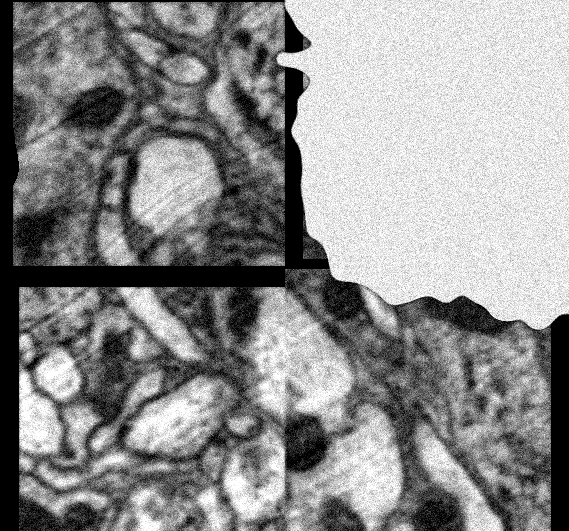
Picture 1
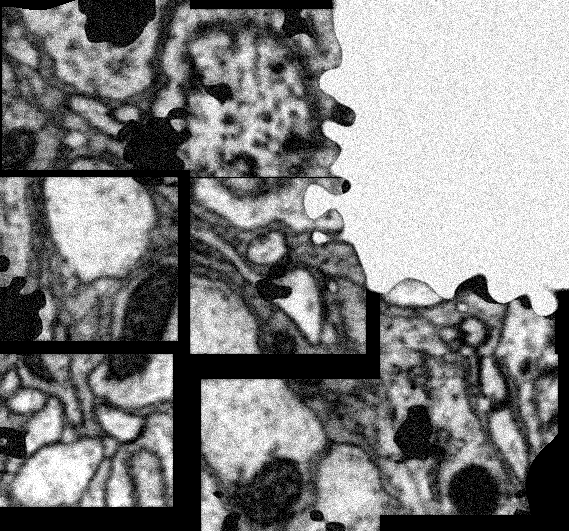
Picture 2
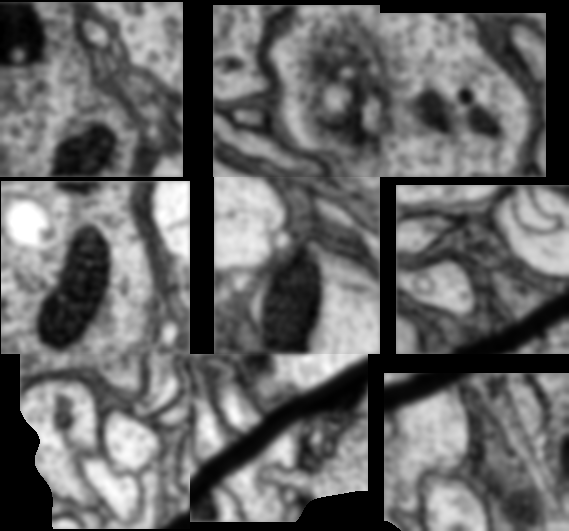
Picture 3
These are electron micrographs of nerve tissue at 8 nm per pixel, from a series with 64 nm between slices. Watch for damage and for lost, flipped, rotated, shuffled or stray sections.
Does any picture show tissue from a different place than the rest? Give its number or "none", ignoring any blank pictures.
none

